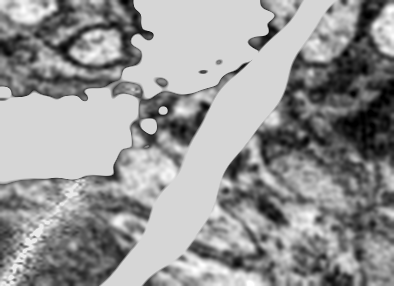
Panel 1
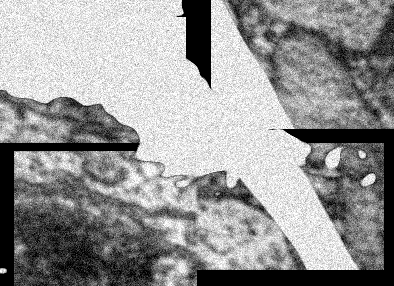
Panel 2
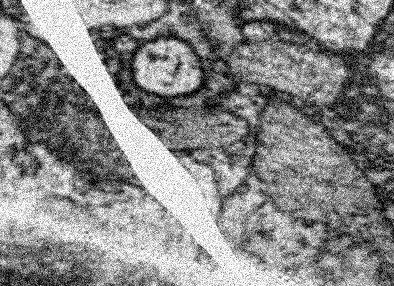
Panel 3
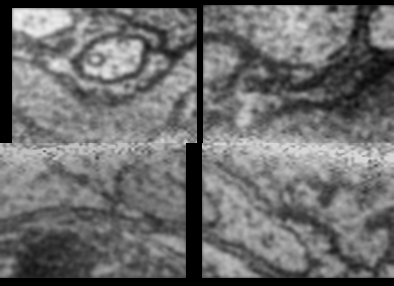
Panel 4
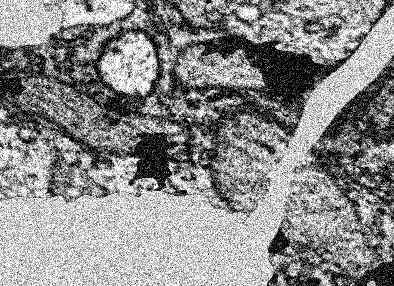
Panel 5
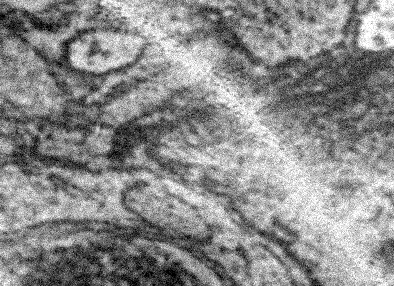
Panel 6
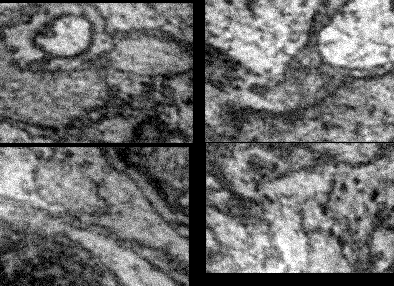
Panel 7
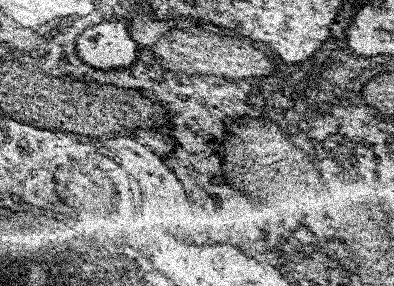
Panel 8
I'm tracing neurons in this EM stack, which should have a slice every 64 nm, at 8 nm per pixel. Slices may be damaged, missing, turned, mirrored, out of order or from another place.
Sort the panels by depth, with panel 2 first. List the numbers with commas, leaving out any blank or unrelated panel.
2, 3, 5, 8, 1, 7, 4, 6

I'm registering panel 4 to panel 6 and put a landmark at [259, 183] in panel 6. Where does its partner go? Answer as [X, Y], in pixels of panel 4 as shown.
[267, 164]

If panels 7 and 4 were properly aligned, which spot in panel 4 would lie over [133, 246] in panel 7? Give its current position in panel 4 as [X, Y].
[237, 243]

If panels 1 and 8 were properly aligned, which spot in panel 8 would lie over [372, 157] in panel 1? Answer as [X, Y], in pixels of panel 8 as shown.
[333, 142]

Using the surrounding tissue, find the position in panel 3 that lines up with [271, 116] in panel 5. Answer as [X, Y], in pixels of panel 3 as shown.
[309, 121]

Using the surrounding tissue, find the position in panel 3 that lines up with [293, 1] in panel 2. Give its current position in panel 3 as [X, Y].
[272, 62]

